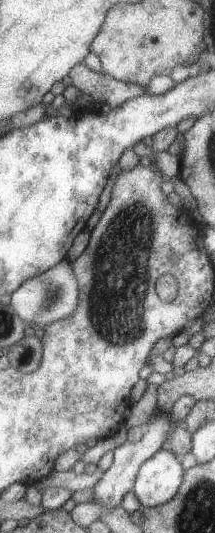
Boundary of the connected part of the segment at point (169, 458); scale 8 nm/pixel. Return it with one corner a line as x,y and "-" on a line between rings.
166,447
159,448
141,463
133,482
132,491
140,506
153,508
170,501
183,472
177,456

